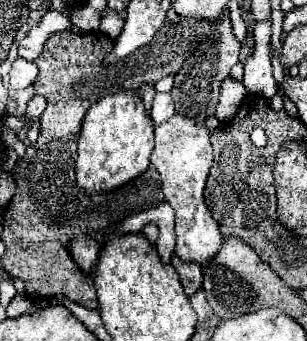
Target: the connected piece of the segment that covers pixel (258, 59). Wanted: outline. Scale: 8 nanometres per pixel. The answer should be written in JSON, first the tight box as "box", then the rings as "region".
{"box":[243,20,277,98],"region":[[[263,20],[255,24],[255,52],[243,64],[243,86],[251,94],[259,94],[263,98],[273,98],[277,94],[277,82],[271,72],[271,20]]]}

